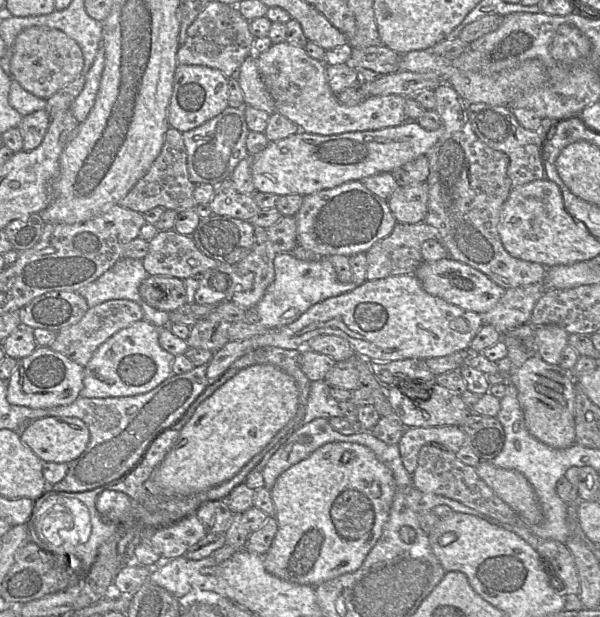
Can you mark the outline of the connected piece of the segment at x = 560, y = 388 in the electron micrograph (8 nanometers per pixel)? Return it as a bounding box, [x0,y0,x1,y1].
[517,356,575,449]

